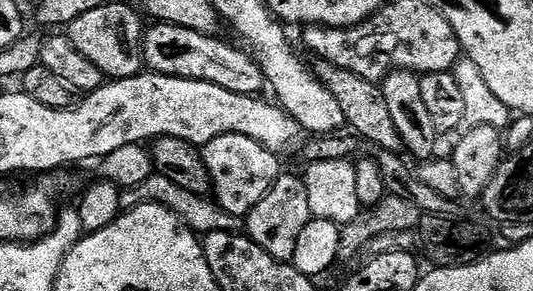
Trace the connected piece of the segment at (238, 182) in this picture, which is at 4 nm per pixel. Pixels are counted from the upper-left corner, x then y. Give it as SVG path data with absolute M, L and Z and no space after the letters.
M220 134L203 148L212 197L231 216L244 216L272 188L282 173L278 155L271 153L263 144L242 134Z

